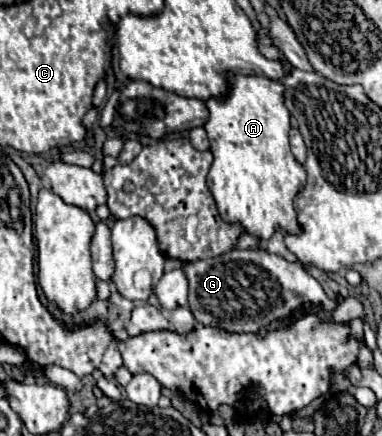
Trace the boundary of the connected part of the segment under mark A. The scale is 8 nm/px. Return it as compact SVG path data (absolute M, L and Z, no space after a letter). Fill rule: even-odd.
M231 75L229 87L221 97L205 101L209 119L205 131L211 141L213 165L207 187L215 197L221 217L241 223L245 233L269 239L279 227L299 233L293 197L305 187L305 169L289 149L289 119L285 87L277 79L257 75Z

